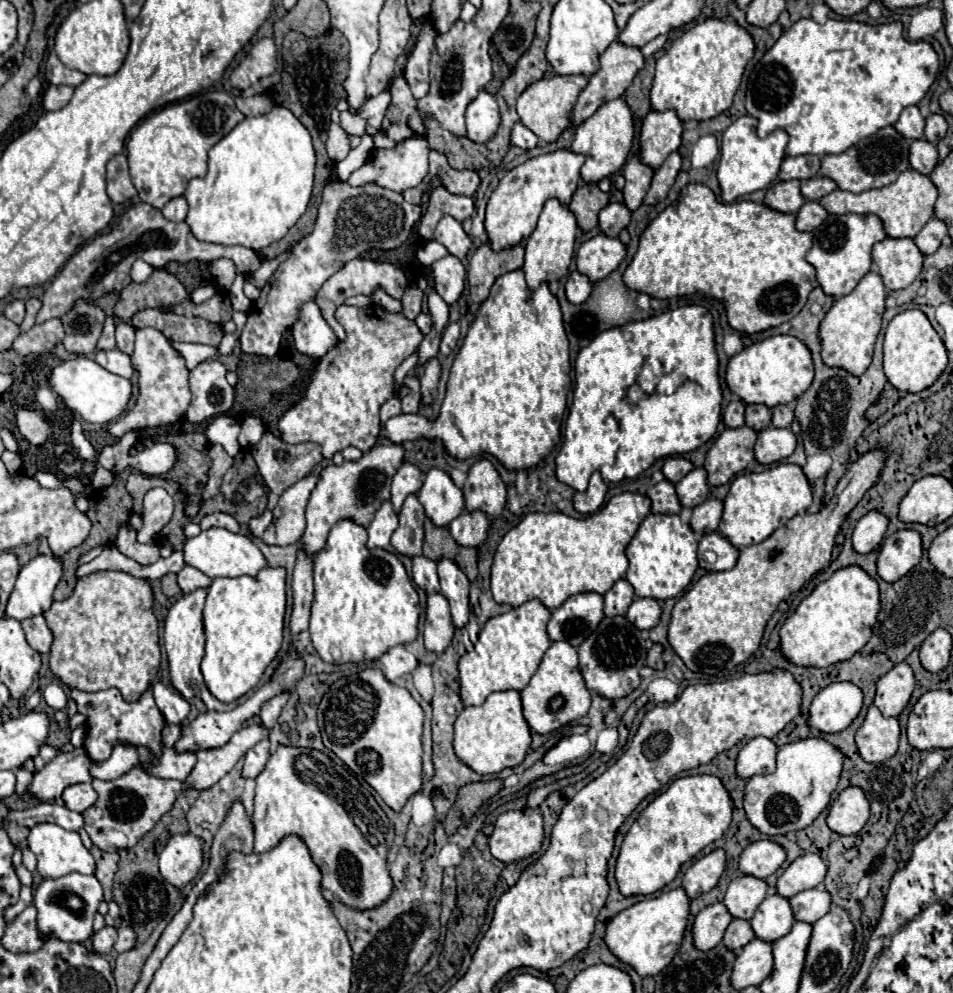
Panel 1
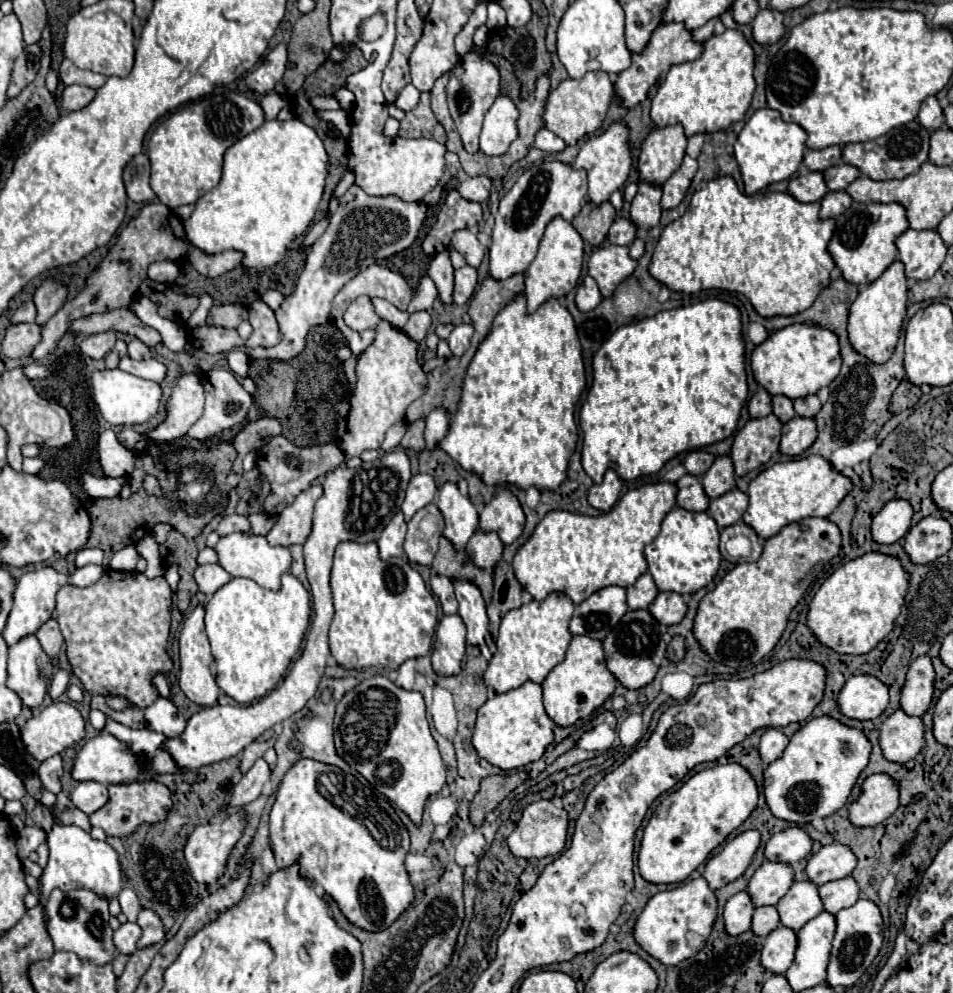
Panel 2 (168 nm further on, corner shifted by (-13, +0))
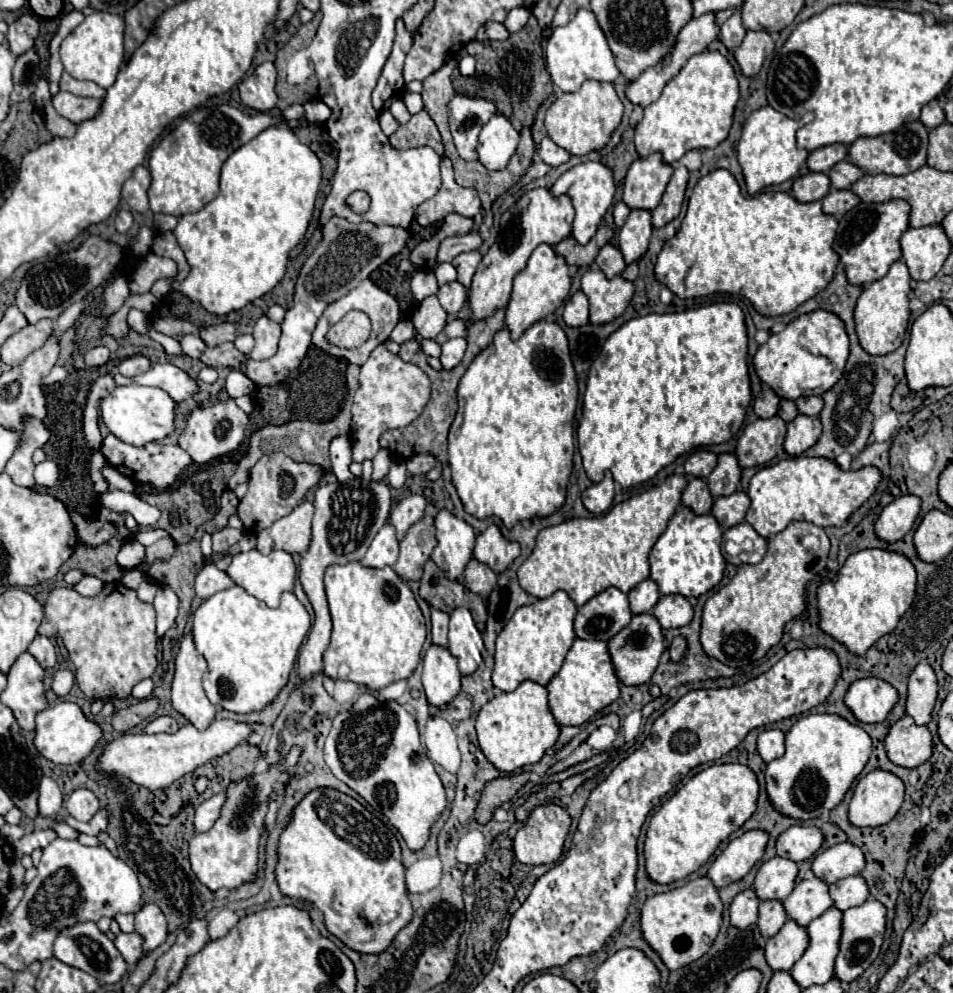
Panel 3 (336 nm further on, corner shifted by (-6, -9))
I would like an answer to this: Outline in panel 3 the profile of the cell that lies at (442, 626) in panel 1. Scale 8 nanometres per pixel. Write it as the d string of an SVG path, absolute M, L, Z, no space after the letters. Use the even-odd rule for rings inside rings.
M430 645L424 655L422 683L432 705L444 705L452 701L460 691L460 671L458 659L450 653L448 647Z

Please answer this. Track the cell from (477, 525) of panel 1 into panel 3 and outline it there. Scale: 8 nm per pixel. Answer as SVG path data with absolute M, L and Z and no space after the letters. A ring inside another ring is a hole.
M472 557L464 569L462 583L466 585L466 589L470 589L478 595L488 595L492 591L492 587L496 585L496 573L486 563L480 563L478 559Z

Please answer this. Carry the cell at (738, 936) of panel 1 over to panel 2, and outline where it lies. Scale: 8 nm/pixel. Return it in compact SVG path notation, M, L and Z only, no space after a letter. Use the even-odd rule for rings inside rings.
M759 906L759 908L755 908L751 930L757 932L757 936L767 936L779 924L781 924L781 920L779 920L779 912L777 912L775 906Z

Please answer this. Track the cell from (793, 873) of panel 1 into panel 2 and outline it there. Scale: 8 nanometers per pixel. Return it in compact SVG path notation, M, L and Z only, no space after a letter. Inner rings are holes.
M833 842L811 856L807 864L807 876L821 886L825 882L849 876L855 866L857 856L853 854L853 850L841 842Z

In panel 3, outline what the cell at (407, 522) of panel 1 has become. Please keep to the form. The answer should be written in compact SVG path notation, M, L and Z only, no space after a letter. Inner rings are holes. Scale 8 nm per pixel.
M420 519L408 529L406 537L400 541L400 555L394 565L394 571L404 581L420 581L422 567L434 551L436 543L436 527Z

